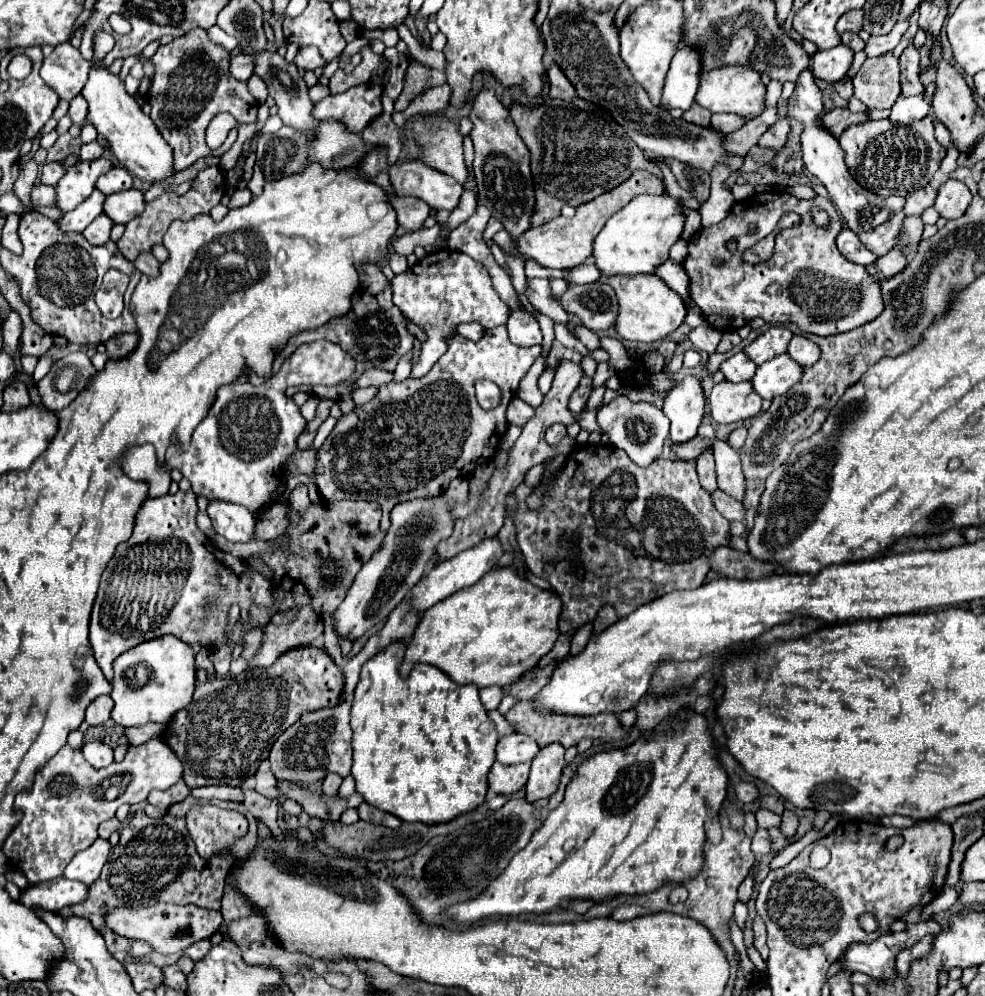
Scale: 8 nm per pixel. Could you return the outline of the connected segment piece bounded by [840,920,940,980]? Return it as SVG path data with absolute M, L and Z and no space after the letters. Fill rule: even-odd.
M936 920L908 924L904 932L884 934L872 944L852 944L852 948L848 948L844 956L840 956L840 964L846 972L864 972L878 980L892 978L896 954L904 948L910 948L926 934L936 936L938 932L940 932L940 924Z

